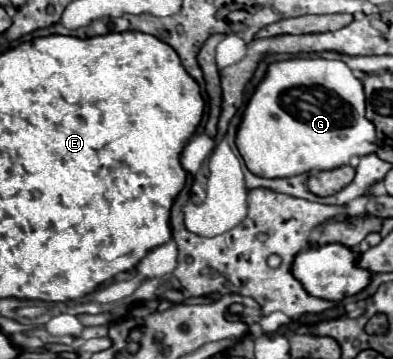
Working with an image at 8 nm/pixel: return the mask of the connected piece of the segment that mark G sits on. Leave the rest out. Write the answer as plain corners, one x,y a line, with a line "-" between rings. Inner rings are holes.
289,58
289,60
279,60
279,62
271,62
265,70
265,76
263,80
255,86
247,106
245,106
245,112
243,112
243,118
241,118
241,124
237,128
237,140
235,140
247,168
253,172
253,174
259,174
263,178
289,178
289,176
297,176
297,174
303,174
303,172
313,172
313,170
333,170
333,168
339,168
339,166
345,166
353,156
367,156
367,154
373,154
377,150
377,138
375,138
375,126
371,126
371,122
367,122
365,118
365,94
363,94
363,84
357,76
353,76
351,68
341,62
341,60
327,60
327,58
-
293,88
323,88
327,94
331,94
333,98
329,98
327,102
305,102
305,100
299,100
299,98
285,98
285,92
293,92

